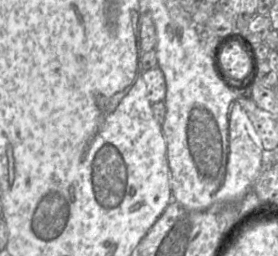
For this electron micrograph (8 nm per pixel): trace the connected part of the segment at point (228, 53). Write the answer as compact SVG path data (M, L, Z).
M242 42L227 44L220 54L220 63L229 77L241 80L250 78L255 67L252 55Z

